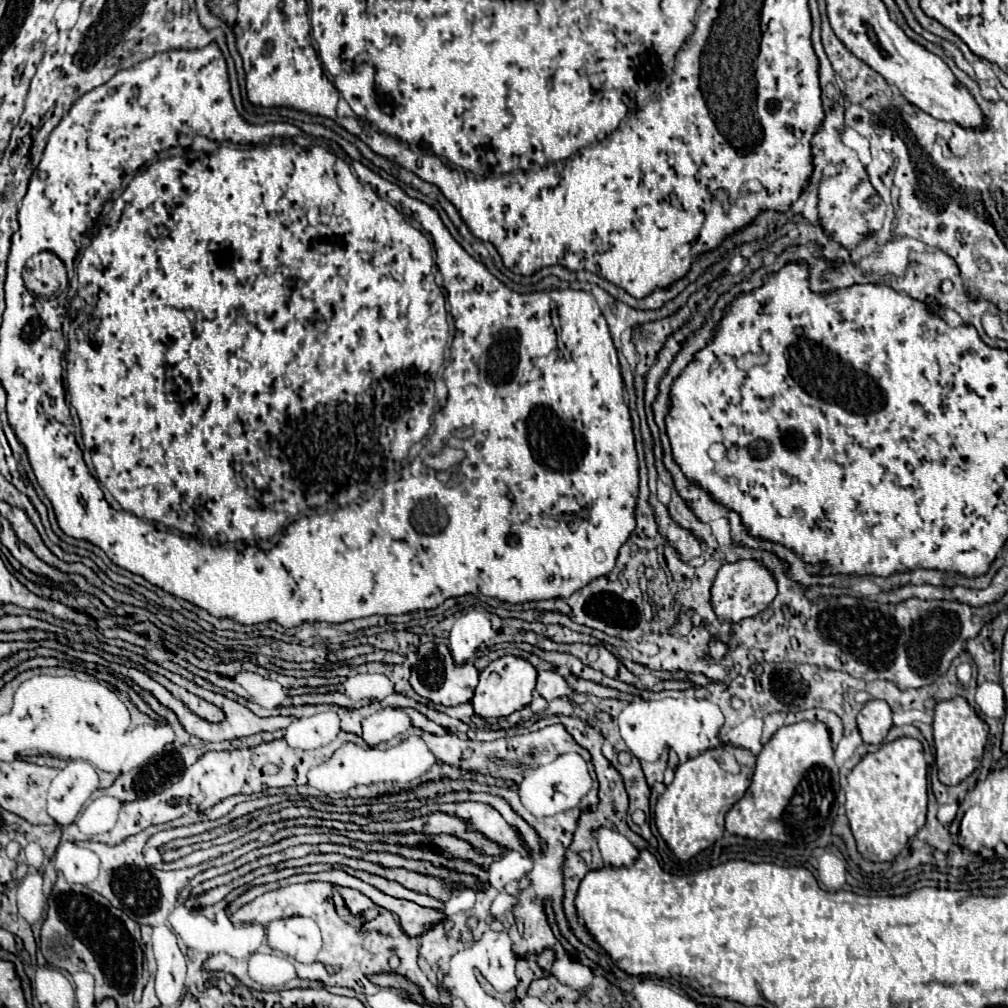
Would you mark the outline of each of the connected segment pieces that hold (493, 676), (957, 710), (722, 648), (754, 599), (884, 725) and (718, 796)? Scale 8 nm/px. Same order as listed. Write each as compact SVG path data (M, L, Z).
M502 656L500 660L492 662L488 668L480 672L480 684L476 688L472 706L474 712L482 718L500 718L508 716L516 710L522 710L532 702L532 692L536 686L536 670L530 662L518 658L518 656Z
M964 698L938 702L934 708L934 748L938 764L938 780L946 786L956 786L966 780L982 760L982 752L988 738L988 726L976 716Z
M712 640L708 644L708 656L714 660L722 660L726 656L726 652L728 652L728 644L724 644L722 640Z
M738 560L734 564L724 564L710 588L710 604L714 614L720 620L736 624L744 618L752 618L768 608L768 604L776 596L776 582L772 580L770 572L760 566L756 560Z
M870 700L856 716L856 722L866 744L882 744L892 728L892 710L884 700Z
M722 746L708 750L676 768L674 782L658 798L654 822L668 848L680 860L690 860L724 834L724 816L744 796L752 782L756 756L750 750Z

